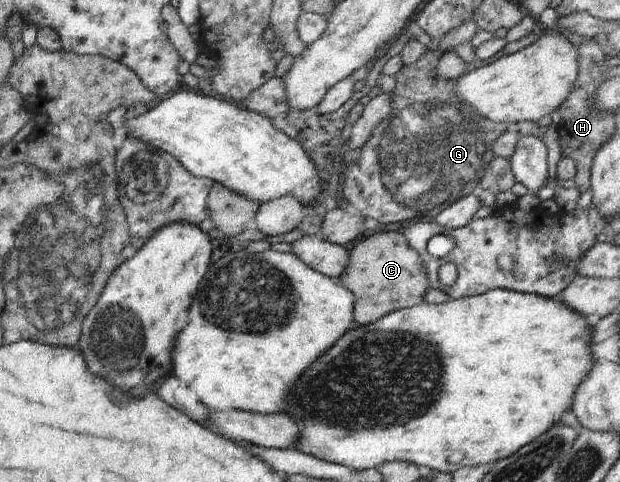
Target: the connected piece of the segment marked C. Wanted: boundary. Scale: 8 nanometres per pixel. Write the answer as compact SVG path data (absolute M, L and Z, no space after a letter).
M387 231L358 238L348 247L350 261L340 283L358 300L353 311L355 326L365 326L404 308L411 308L423 302L429 290L425 263L412 249L404 234Z

